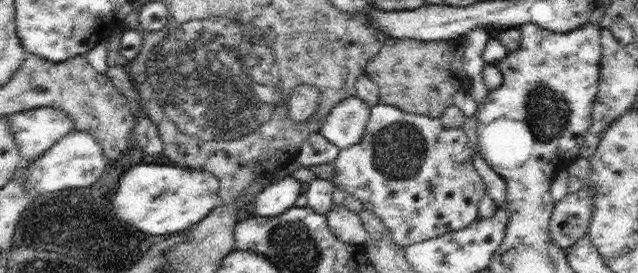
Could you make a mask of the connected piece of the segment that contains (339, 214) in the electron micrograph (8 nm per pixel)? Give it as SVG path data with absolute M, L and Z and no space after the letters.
M332 204L327 215L327 224L334 235L346 243L362 245L368 239L360 216L347 209L343 204Z

